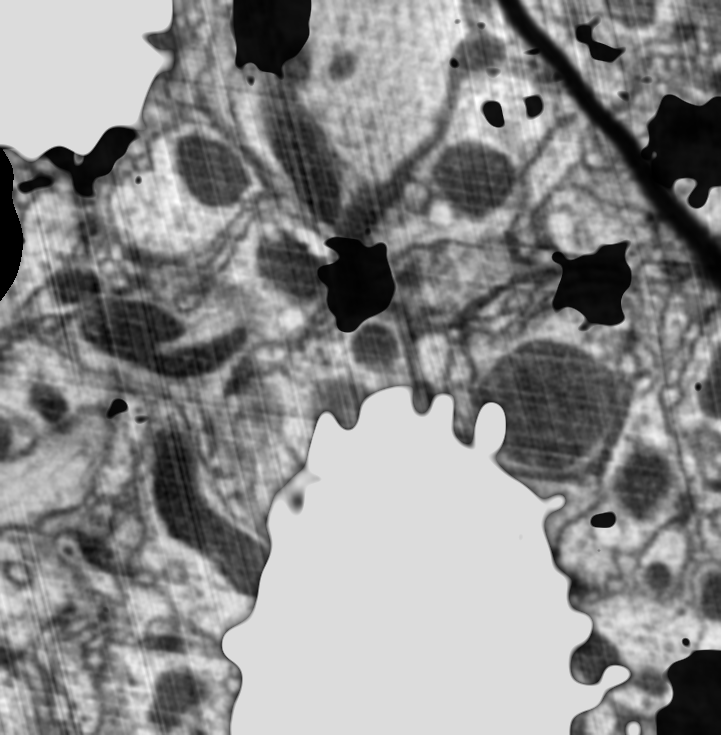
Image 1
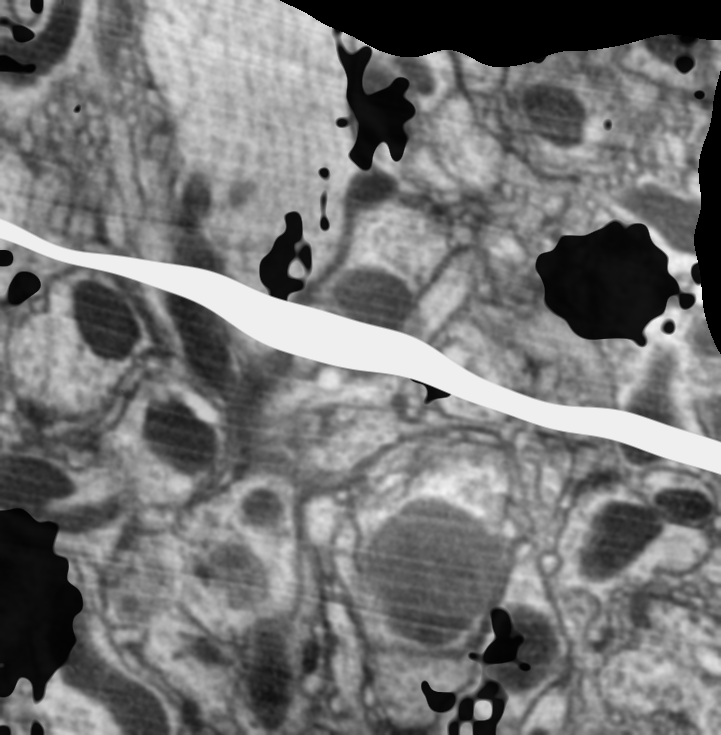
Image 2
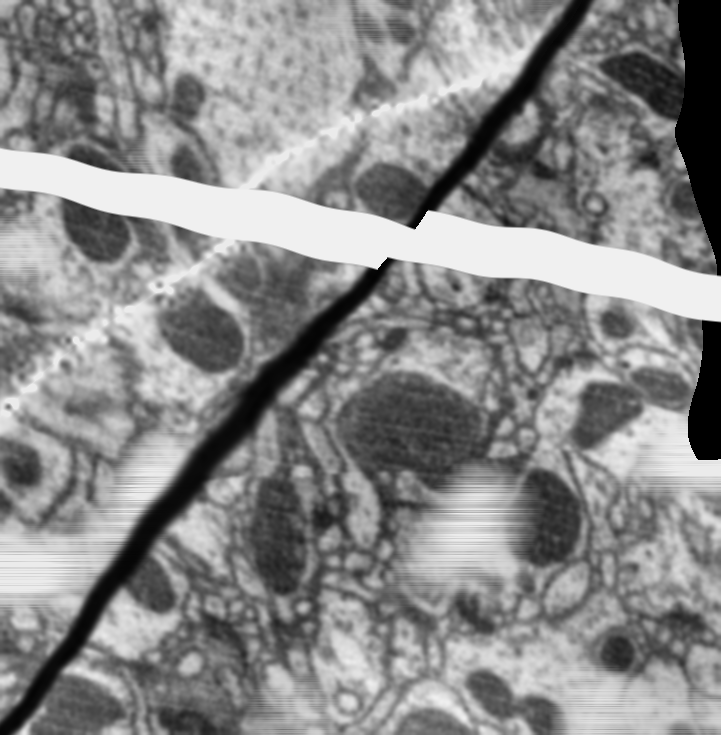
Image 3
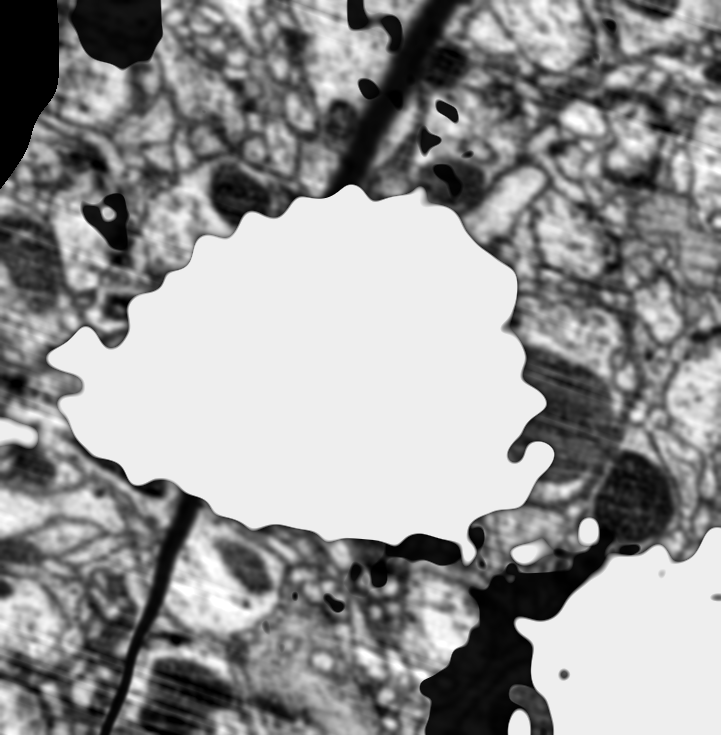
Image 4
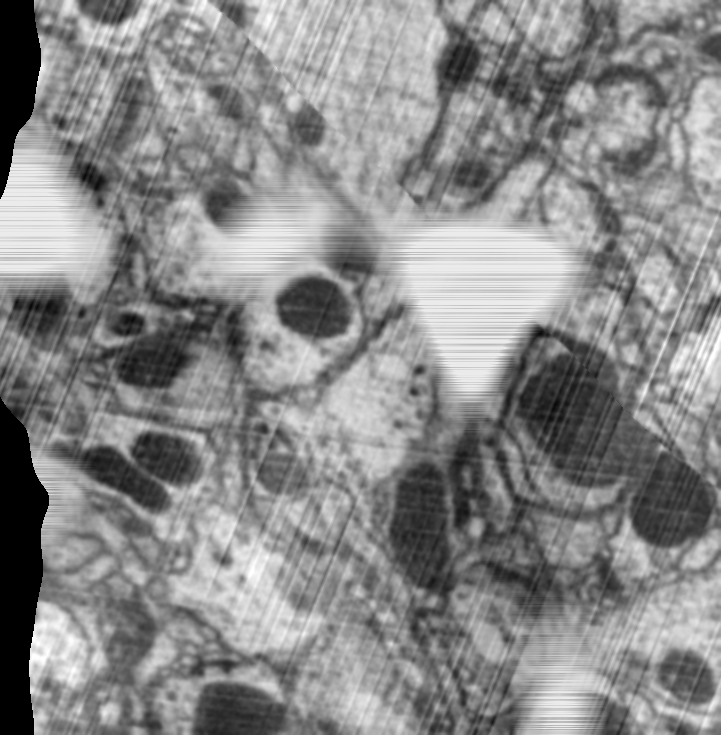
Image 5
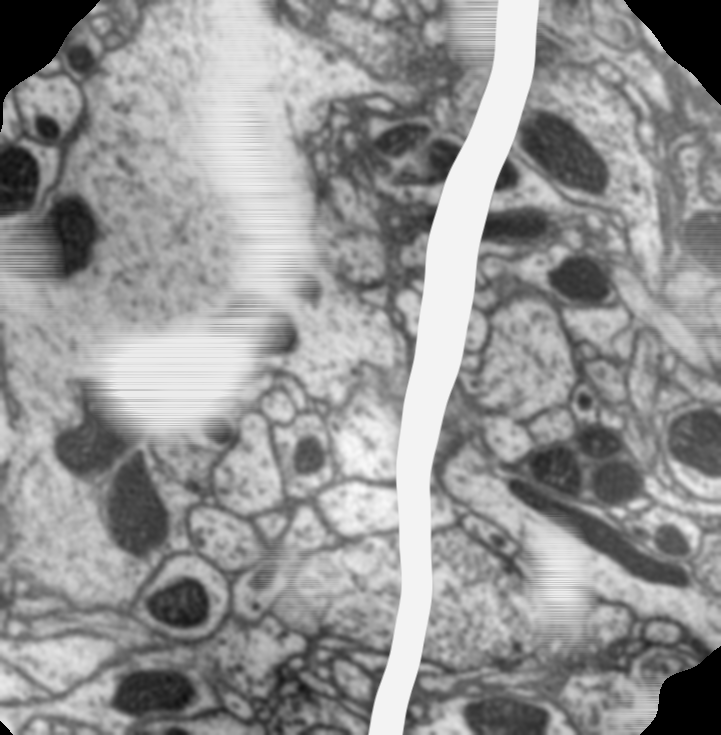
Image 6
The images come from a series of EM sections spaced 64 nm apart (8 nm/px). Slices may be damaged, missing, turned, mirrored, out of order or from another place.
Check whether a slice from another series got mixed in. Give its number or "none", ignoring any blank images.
6

